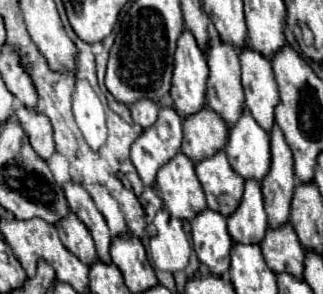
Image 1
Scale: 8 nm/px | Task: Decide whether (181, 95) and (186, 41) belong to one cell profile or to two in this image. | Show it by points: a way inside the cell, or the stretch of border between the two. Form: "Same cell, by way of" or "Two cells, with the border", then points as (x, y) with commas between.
Same cell, by way of (181, 68)

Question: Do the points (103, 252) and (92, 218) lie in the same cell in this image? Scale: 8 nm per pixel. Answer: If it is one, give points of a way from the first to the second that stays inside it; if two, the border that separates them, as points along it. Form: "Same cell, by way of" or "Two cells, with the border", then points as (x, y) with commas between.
Same cell, by way of (105, 234)

